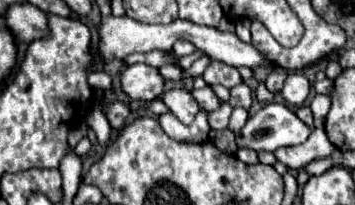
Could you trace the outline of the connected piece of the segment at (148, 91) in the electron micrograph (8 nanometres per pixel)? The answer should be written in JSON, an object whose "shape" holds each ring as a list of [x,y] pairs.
{"shape":[[[132,64],[122,72],[122,88],[130,98],[152,102],[164,92],[164,76],[150,64]]]}

